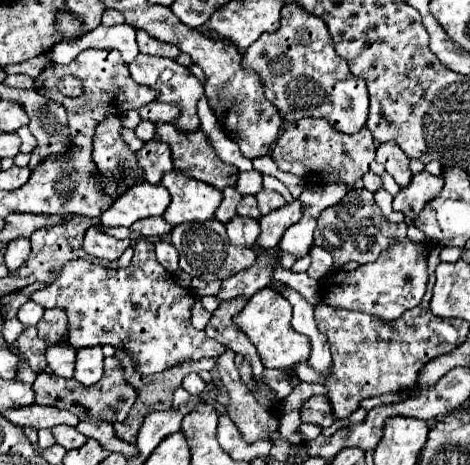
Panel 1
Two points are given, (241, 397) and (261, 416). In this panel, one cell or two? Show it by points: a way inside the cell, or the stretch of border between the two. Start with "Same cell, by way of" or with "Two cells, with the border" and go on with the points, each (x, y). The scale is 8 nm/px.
Same cell, by way of (252, 406)

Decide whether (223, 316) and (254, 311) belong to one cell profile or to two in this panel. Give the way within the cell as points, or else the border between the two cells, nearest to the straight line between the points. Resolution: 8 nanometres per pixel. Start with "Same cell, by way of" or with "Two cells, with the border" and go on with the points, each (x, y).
Two cells, with the border (248, 300), (245, 308), (233, 317), (233, 321), (253, 342), (262, 364), (266, 368)

